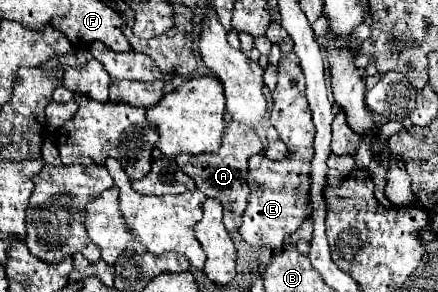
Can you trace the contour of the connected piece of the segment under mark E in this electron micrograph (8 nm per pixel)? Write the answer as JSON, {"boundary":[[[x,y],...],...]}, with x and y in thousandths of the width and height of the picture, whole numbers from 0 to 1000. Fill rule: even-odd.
{"boundary":[[[660,178],[637,205],[637,281],[623,308],[623,377],[619,425],[642,459],[642,479],[660,507],[660,534],[644,551],[614,548],[600,524],[578,531],[568,555],[564,623],[573,637],[568,699],[555,733],[555,767],[546,801],[573,842],[642,842],[655,801],[669,801],[692,753],[710,740],[710,527],[715,527],[715,473],[719,432],[710,418],[710,377],[701,363],[701,336],[692,322],[692,247],[683,226],[683,199]]]}

